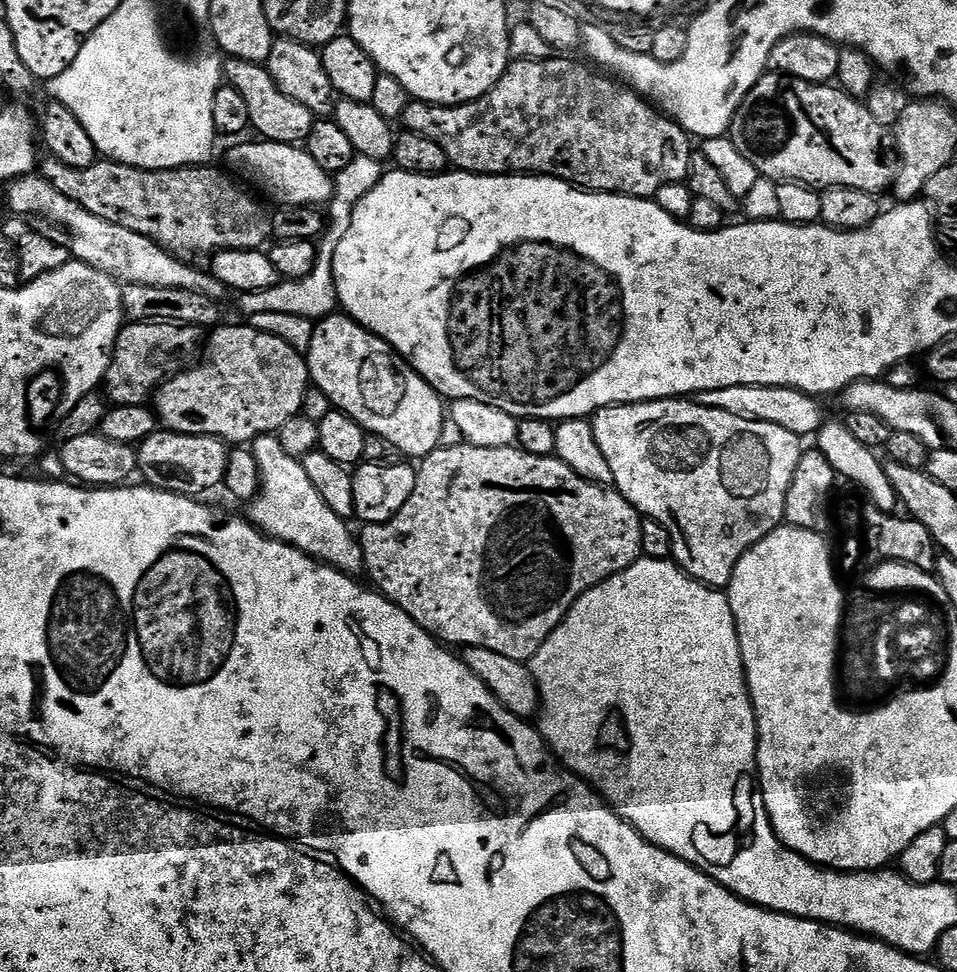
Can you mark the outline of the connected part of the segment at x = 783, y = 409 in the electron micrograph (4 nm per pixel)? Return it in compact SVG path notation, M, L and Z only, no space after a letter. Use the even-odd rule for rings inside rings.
M726 386L726 390L710 390L709 392L695 393L696 403L702 406L710 406L718 410L726 410L726 414L745 416L747 420L761 420L770 422L774 426L782 426L782 430L790 430L796 436L807 438L808 435L819 433L826 417L820 409L821 401L815 396L807 396L806 393L796 388L783 388L782 386Z

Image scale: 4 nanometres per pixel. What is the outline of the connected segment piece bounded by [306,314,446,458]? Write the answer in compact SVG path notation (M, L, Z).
M333 314L328 316L326 319L319 321L315 325L313 330L313 340L310 342L310 346L306 353L306 359L308 362L308 374L311 380L311 383L315 387L322 390L322 394L326 394L326 398L330 398L333 409L338 412L344 412L350 418L354 418L354 422L358 422L361 426L364 427L364 431L382 438L388 443L389 448L396 448L400 451L405 457L416 456L415 458L423 458L429 456L432 451L440 447L440 439L442 438L442 426L444 425L446 419L446 404L445 401L439 396L435 390L433 390L426 381L414 371L401 358L397 352L389 346L384 339L380 336L375 336L372 332L369 332L368 329L363 328L363 326L353 320L351 316L347 314Z

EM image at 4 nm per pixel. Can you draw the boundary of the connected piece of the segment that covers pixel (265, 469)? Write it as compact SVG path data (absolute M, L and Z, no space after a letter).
M279 435L260 436L250 445L260 471L260 495L247 505L247 519L265 536L281 540L300 552L314 557L322 564L359 577L365 571L364 555L357 533L348 529L349 521L334 514L326 502L322 502L318 490L306 475L303 463L294 459L282 446Z

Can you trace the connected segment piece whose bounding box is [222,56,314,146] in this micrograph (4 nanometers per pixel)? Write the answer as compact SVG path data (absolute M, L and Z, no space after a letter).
M227 57L222 64L222 76L227 84L234 86L238 94L242 94L248 104L251 131L257 132L260 140L269 140L271 144L303 145L307 141L314 123L312 112L302 106L302 102L294 102L282 90L278 90L278 82L267 70L264 64L246 62L242 58Z

